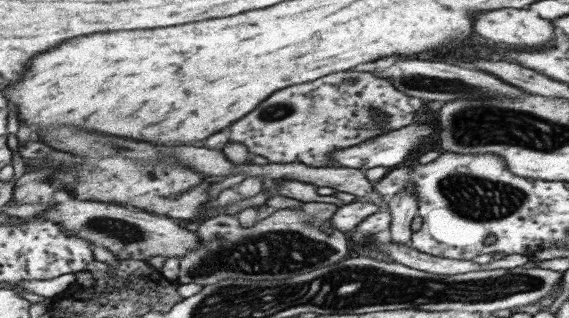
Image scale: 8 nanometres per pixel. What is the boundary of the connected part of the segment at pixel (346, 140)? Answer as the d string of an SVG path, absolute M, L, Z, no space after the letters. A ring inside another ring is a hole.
M351 69L336 72L328 77L313 82L306 82L299 86L289 86L287 90L277 92L267 101L249 112L241 122L234 122L230 126L231 141L241 142L249 147L250 152L263 156L271 163L303 162L313 167L335 167L331 154L337 150L344 150L368 141L373 137L380 137L390 130L397 130L416 121L419 111L411 104L411 96L395 87L391 79L379 77L373 72L358 72ZM381 114L385 121L375 121L373 116Z

